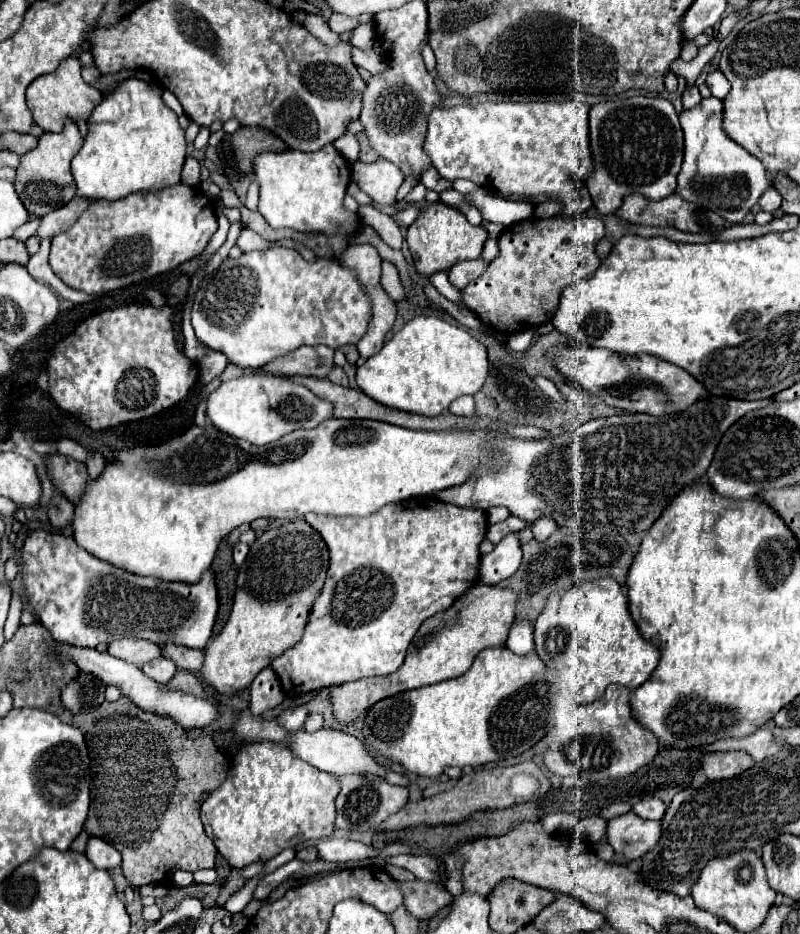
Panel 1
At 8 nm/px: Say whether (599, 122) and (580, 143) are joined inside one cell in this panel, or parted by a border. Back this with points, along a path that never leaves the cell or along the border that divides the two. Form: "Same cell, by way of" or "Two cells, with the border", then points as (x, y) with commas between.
Two cells, with the border (591, 108), (589, 111), (589, 137), (594, 169), (593, 172), (590, 172), (589, 179), (586, 180), (586, 186), (593, 200), (592, 208)

